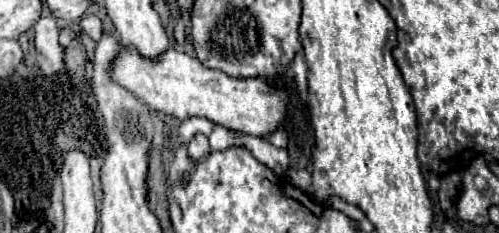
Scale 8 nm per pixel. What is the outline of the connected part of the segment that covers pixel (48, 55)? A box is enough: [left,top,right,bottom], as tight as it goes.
[34,16,64,76]

